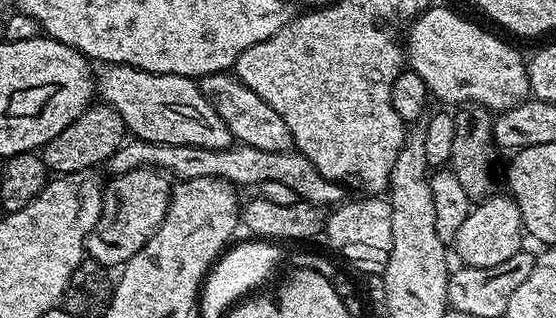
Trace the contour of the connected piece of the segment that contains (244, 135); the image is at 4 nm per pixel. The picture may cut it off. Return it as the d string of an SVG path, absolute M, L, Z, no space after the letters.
M232 73L206 74L200 79L199 85L203 96L223 118L224 124L227 124L233 138L240 145L263 148L263 152L283 152L294 149L291 128L287 128L283 116L279 116L279 112L275 112L275 108L271 108L271 104L267 104L263 96L255 96L255 92L251 92L251 88L247 88Z

